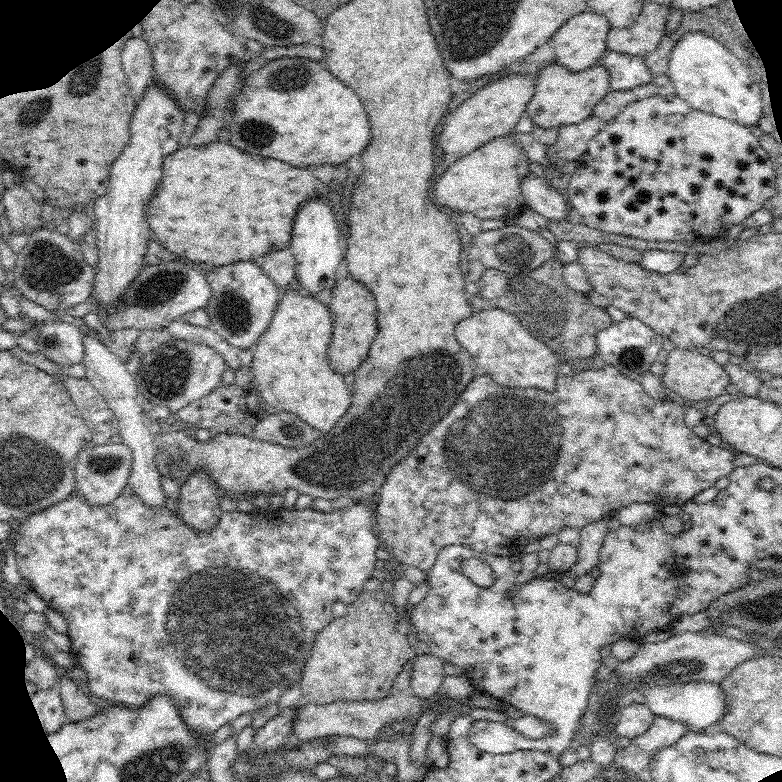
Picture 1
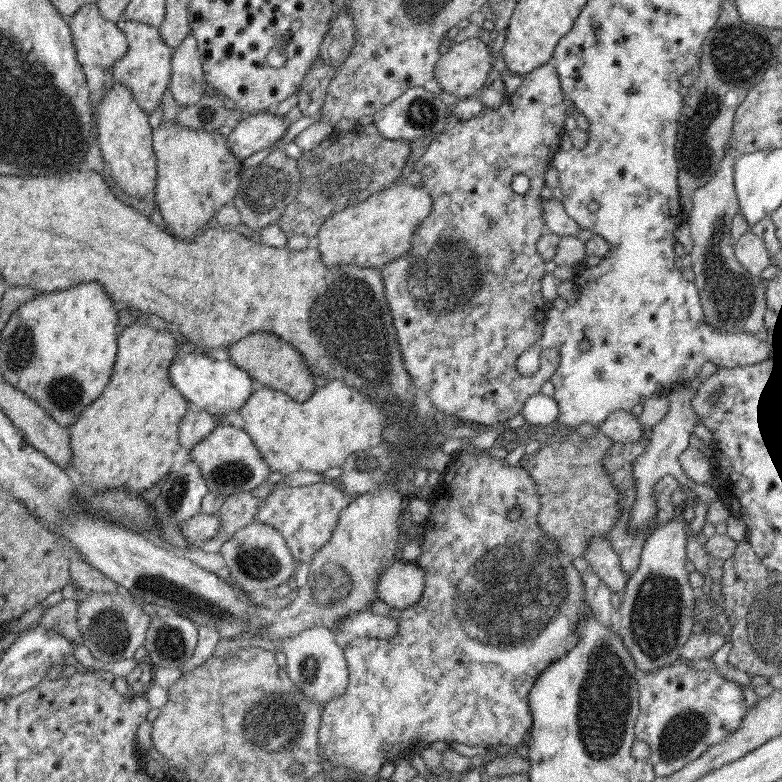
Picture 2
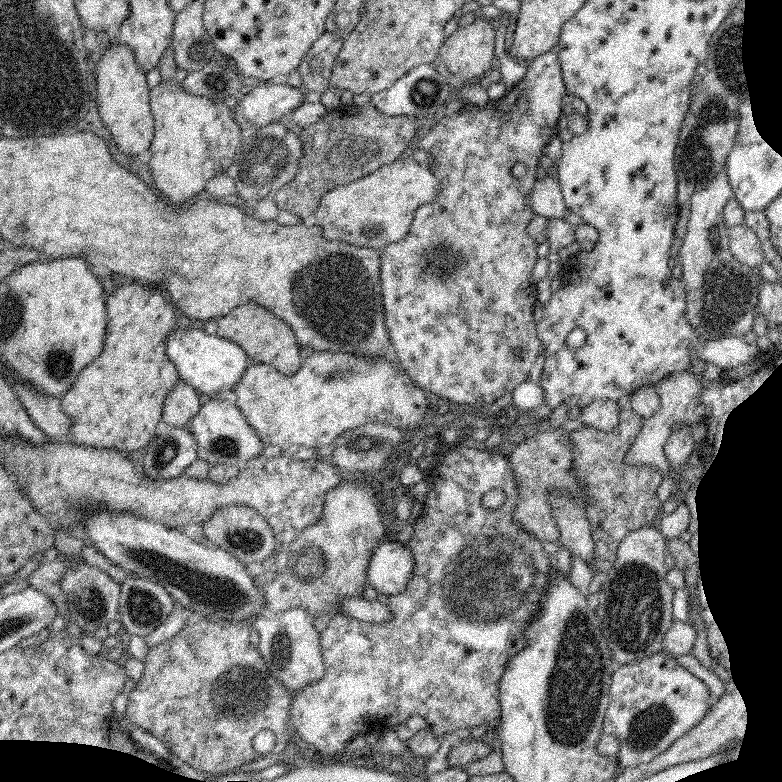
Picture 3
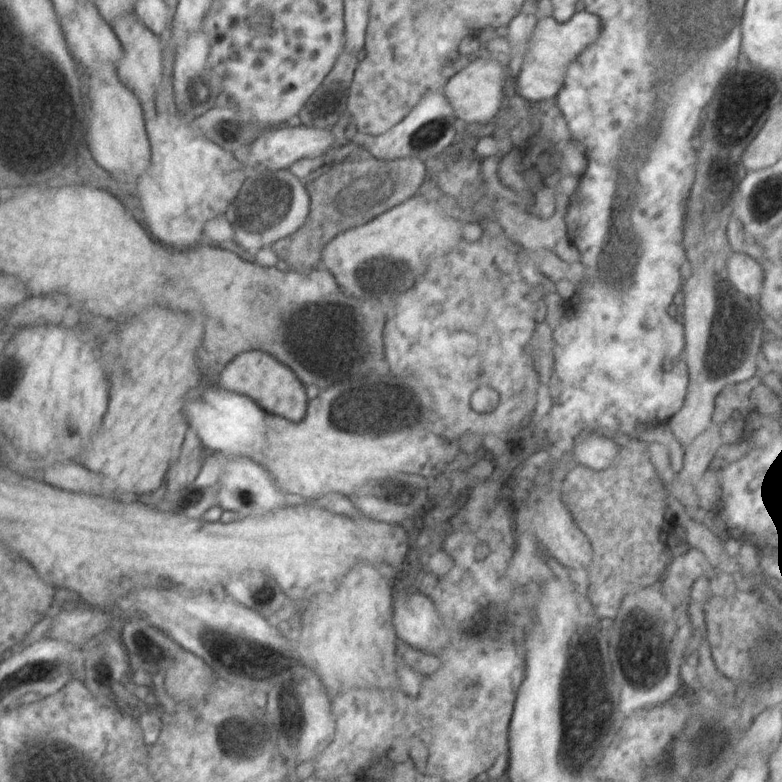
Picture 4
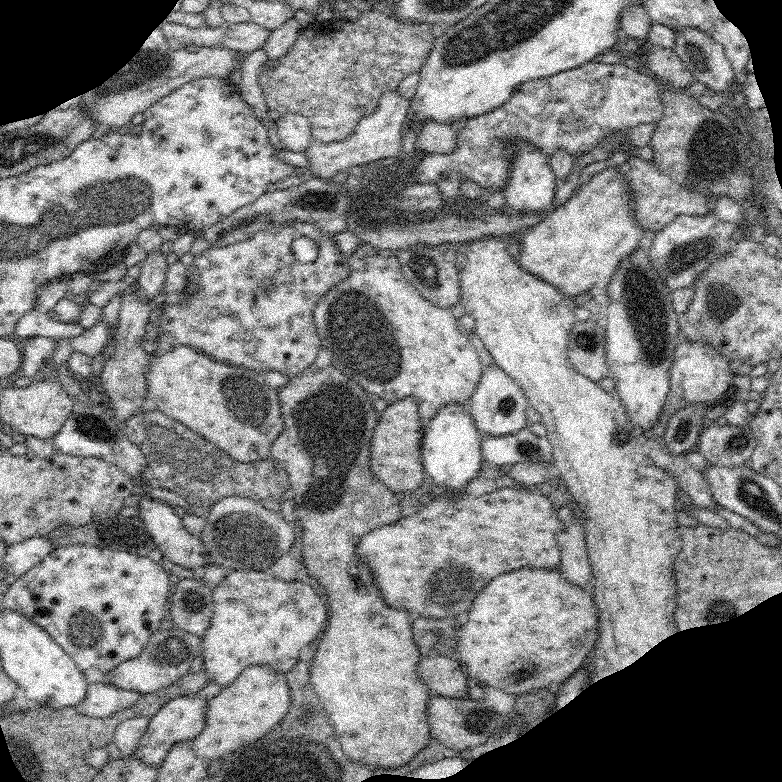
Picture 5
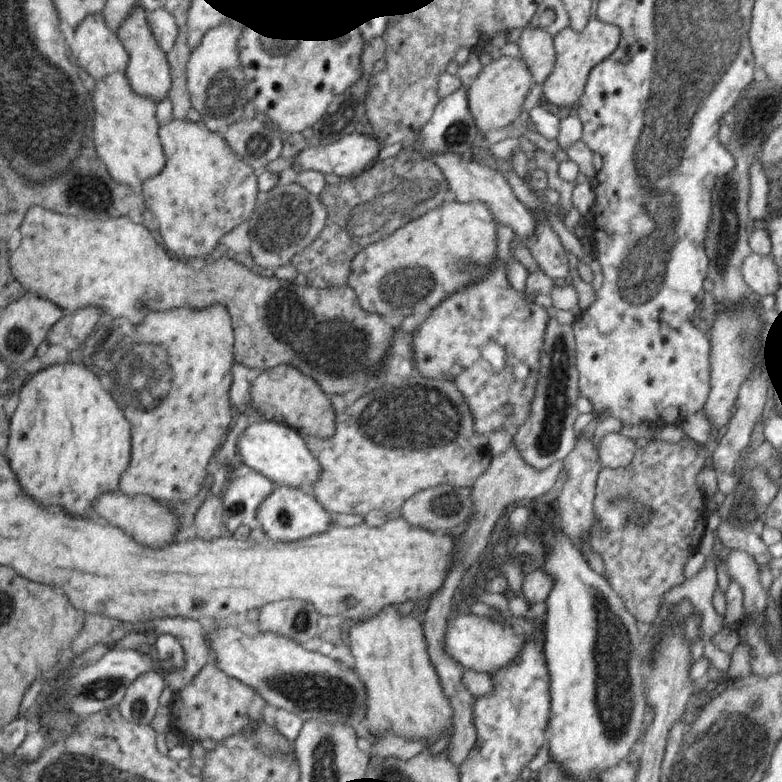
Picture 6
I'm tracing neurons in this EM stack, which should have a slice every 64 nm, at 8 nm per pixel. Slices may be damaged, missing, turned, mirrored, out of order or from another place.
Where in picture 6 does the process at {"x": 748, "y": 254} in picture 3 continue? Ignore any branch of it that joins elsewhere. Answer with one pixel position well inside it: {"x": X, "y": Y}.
{"x": 760, "y": 272}

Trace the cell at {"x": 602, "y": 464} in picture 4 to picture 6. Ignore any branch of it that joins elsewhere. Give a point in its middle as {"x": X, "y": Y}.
{"x": 617, "y": 450}

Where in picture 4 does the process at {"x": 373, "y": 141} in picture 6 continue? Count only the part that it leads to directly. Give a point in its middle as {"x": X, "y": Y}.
{"x": 279, "y": 149}

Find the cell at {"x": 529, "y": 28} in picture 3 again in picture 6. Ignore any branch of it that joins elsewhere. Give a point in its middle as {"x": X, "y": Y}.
{"x": 577, "y": 53}

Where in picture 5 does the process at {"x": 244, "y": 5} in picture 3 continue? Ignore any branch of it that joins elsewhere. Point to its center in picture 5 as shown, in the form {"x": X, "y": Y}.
{"x": 100, "y": 605}

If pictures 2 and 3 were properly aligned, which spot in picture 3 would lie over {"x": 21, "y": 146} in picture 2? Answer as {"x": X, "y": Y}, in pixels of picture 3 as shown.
{"x": 22, "y": 107}

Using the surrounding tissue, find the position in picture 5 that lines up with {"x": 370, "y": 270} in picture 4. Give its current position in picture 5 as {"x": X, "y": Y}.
{"x": 248, "y": 413}

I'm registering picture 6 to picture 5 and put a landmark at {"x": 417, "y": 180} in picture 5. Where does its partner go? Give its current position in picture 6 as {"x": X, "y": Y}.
{"x": 519, "y": 541}

